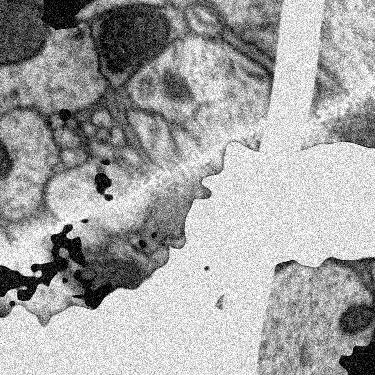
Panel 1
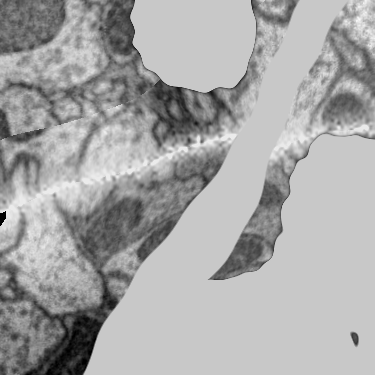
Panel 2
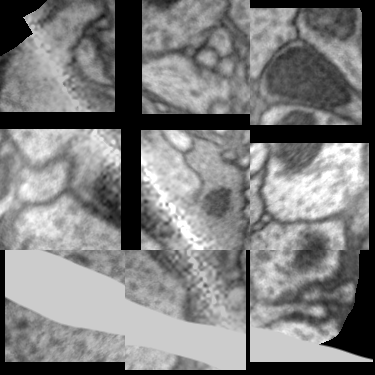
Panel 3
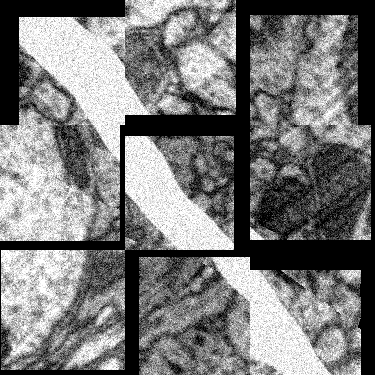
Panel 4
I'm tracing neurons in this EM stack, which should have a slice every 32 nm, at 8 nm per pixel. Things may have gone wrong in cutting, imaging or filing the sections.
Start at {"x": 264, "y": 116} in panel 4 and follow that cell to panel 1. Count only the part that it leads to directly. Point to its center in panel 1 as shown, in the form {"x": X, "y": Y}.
{"x": 67, "y": 137}

